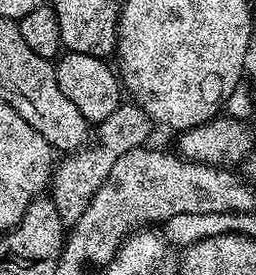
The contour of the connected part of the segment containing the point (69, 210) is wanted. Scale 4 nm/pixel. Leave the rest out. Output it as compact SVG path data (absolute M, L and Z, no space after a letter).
M123 103L116 107L116 111L112 111L112 115L108 115L108 119L97 122L96 141L98 137L98 145L87 144L81 149L74 150L73 153L63 156L57 162L48 186L48 196L51 201L56 203L56 211L60 211L63 225L72 226L76 223L76 219L80 219L80 215L84 215L84 207L88 207L88 203L92 203L92 195L96 195L96 191L100 191L100 183L104 183L104 179L108 179L108 171L112 171L116 159L120 159L120 155L124 155L130 149L145 146L149 142L146 140L150 137L150 128L152 128L150 116L139 105Z

